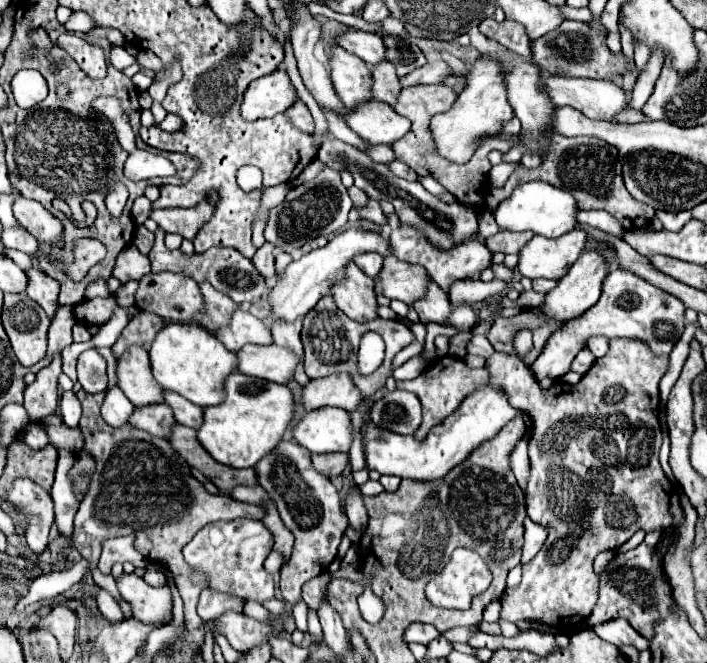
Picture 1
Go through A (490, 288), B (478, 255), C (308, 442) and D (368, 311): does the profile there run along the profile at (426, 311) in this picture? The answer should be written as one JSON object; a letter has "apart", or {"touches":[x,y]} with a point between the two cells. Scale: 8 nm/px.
{"A":{"touches":[449,298]},"B":{"touches":[434,279]},"C":"apart","D":"apart"}

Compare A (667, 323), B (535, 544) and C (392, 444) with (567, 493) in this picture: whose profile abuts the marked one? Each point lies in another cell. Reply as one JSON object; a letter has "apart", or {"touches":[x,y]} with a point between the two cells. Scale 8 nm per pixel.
{"A":{"touches":[642,342]},"B":{"touches":[543,542]},"C":{"touches":[512,405]}}

